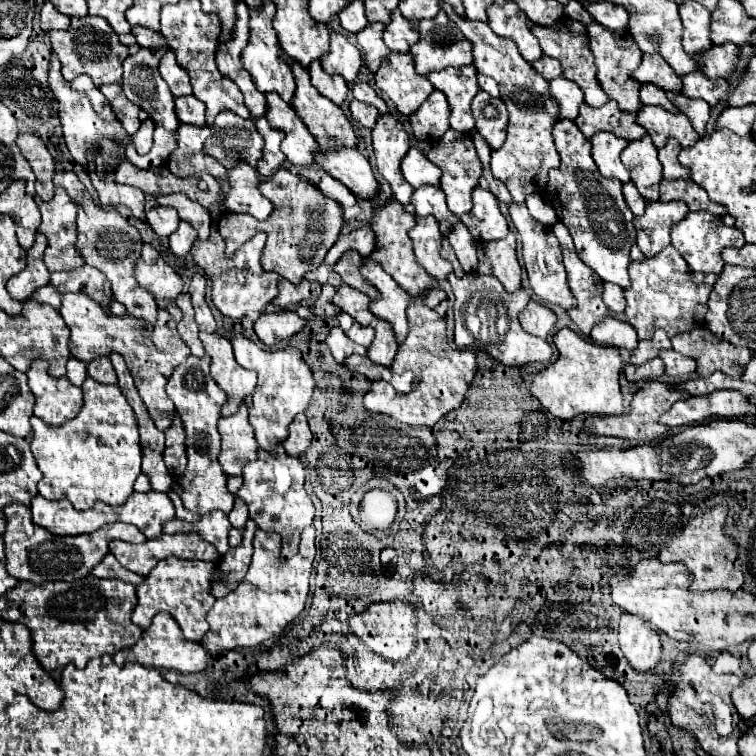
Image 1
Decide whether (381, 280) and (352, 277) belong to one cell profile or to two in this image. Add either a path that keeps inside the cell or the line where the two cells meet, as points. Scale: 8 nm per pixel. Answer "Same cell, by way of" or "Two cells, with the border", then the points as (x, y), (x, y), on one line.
Two cells, with the border (363, 258), (360, 265), (360, 273), (370, 285), (375, 287), (375, 290), (379, 291), (379, 297), (376, 300), (371, 300)

